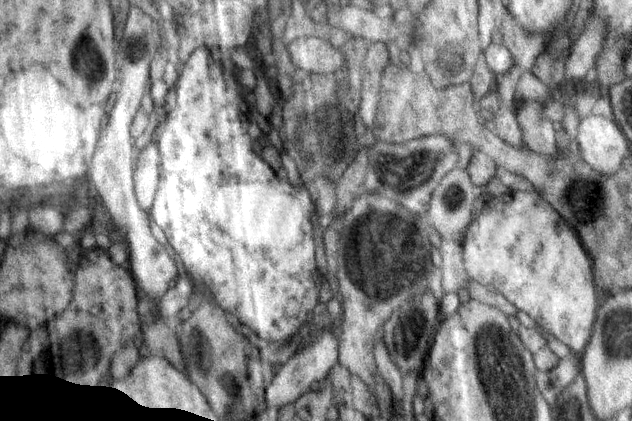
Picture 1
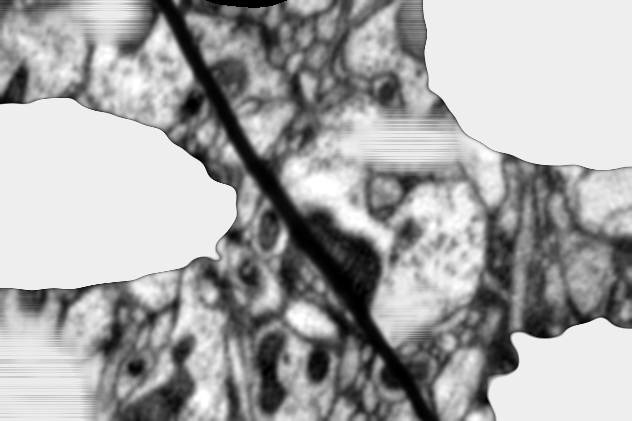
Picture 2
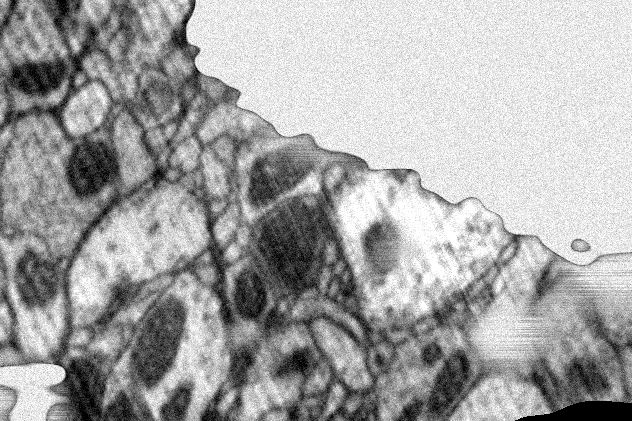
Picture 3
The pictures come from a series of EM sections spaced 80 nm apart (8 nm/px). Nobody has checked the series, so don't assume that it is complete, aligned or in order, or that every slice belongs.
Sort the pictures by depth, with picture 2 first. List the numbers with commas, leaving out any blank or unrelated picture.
2, 3, 1

